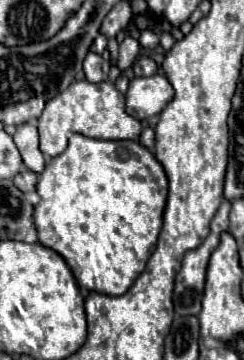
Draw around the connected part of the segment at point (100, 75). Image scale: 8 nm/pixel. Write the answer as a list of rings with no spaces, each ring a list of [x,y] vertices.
[[[88,52],[86,60],[84,60],[84,74],[86,74],[88,82],[104,82],[108,78],[108,70],[110,70],[108,60],[104,60],[96,52]]]

